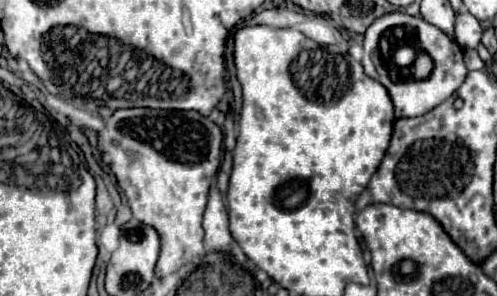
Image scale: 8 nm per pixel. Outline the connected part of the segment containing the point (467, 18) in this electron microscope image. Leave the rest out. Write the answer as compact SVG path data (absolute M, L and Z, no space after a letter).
M461 12L455 18L455 42L461 48L477 48L481 42L481 26L479 20L475 16L471 16L469 12Z

